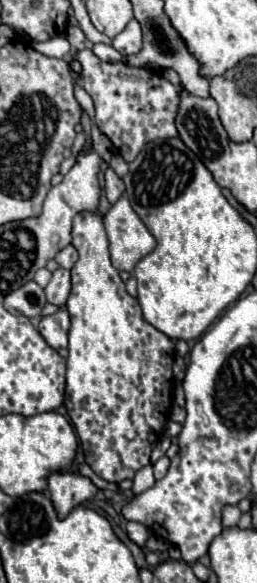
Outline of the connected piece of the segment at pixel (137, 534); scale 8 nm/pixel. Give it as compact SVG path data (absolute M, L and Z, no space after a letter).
M127 522L127 536L131 542L135 542L137 546L143 546L147 542L147 538L151 536L149 528L139 524L139 522Z

